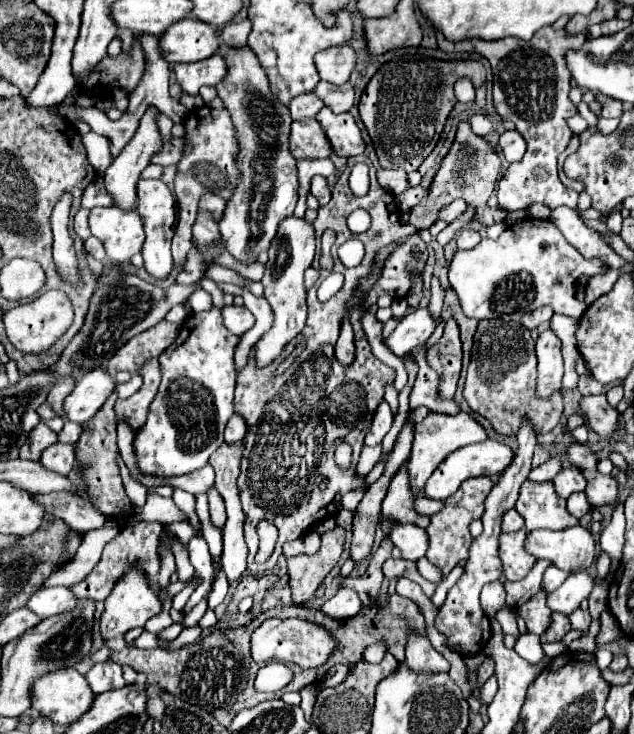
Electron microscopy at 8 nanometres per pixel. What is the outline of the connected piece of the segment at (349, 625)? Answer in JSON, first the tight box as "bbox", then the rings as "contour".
{"bbox":[294,538,424,664],"contour":[[[390,538],[382,540],[380,548],[376,550],[376,556],[370,556],[370,564],[366,568],[366,574],[362,578],[344,578],[342,580],[342,588],[352,588],[360,594],[360,598],[364,598],[364,608],[360,610],[358,618],[348,618],[348,620],[336,620],[336,618],[330,618],[326,616],[321,609],[311,608],[304,604],[294,605],[294,617],[309,622],[320,622],[324,628],[328,628],[334,636],[346,636],[346,646],[348,646],[348,664],[350,662],[360,662],[362,656],[364,656],[364,650],[366,646],[370,646],[372,642],[386,642],[388,646],[388,652],[394,654],[394,658],[398,662],[404,660],[404,644],[406,644],[406,632],[408,628],[412,630],[420,630],[424,634],[424,616],[420,614],[418,606],[408,600],[408,598],[402,598],[402,596],[390,596],[388,598],[388,606],[382,608],[380,606],[380,598],[378,598],[378,592],[380,592],[380,584],[384,580],[384,574],[382,572],[382,566],[388,558],[390,558],[390,552],[392,552],[392,542]]]}

